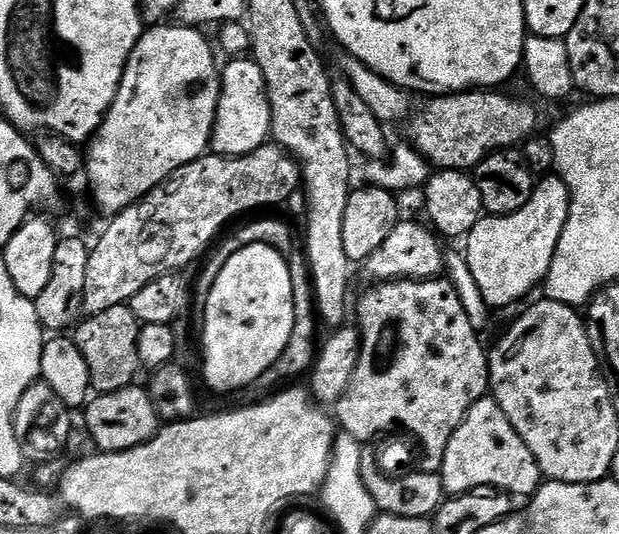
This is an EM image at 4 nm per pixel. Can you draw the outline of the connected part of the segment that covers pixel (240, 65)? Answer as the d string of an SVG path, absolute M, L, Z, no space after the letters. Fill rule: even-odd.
M232 57L220 73L220 100L216 124L212 130L211 150L218 155L245 155L265 146L272 134L272 110L266 89L266 77L251 57Z

